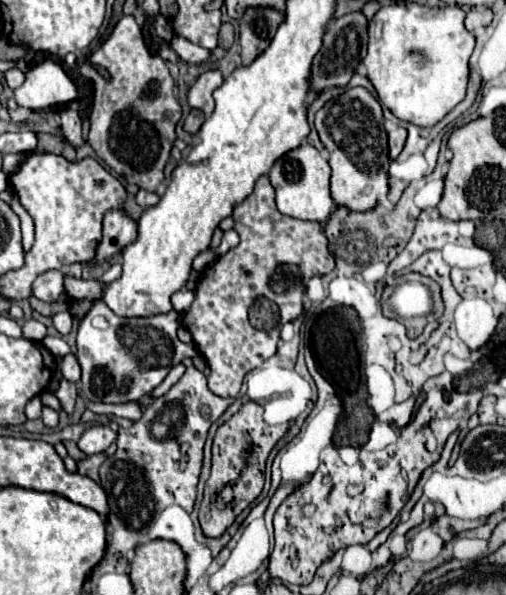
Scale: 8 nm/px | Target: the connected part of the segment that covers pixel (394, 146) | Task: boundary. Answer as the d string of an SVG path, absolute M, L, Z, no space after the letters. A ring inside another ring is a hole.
M396 128L388 132L388 140L390 140L390 160L396 160L406 142L406 128Z

